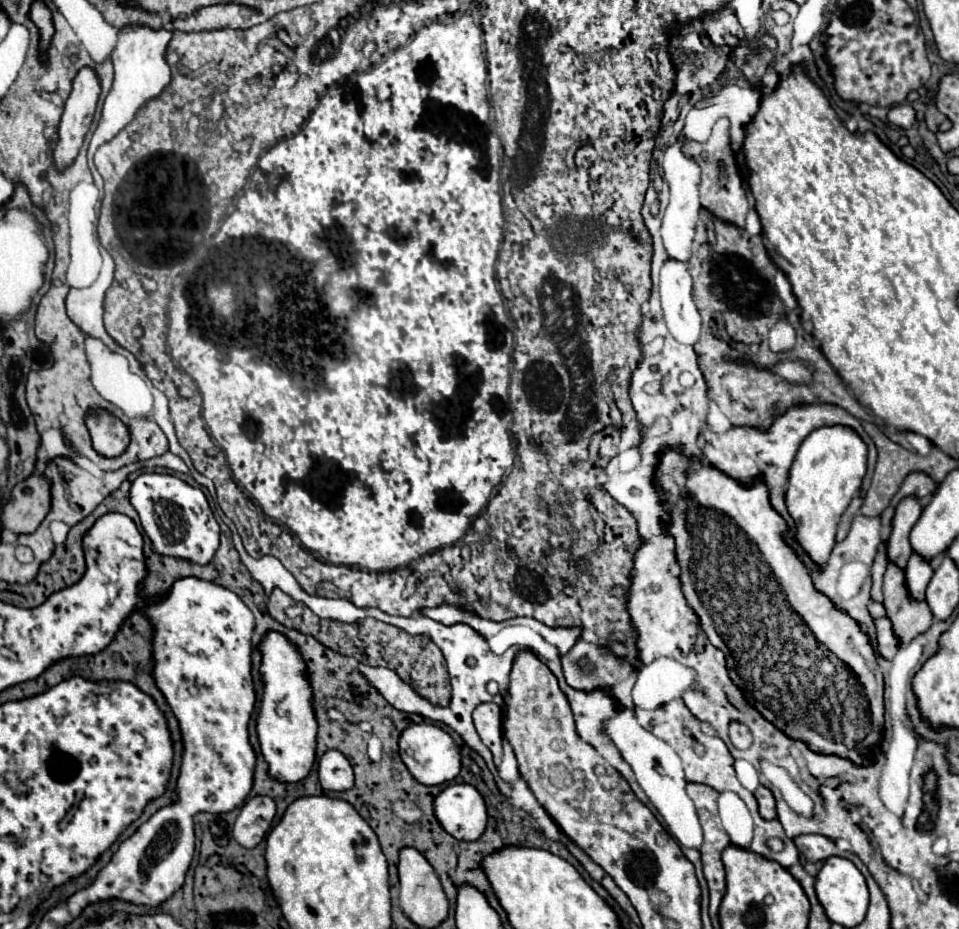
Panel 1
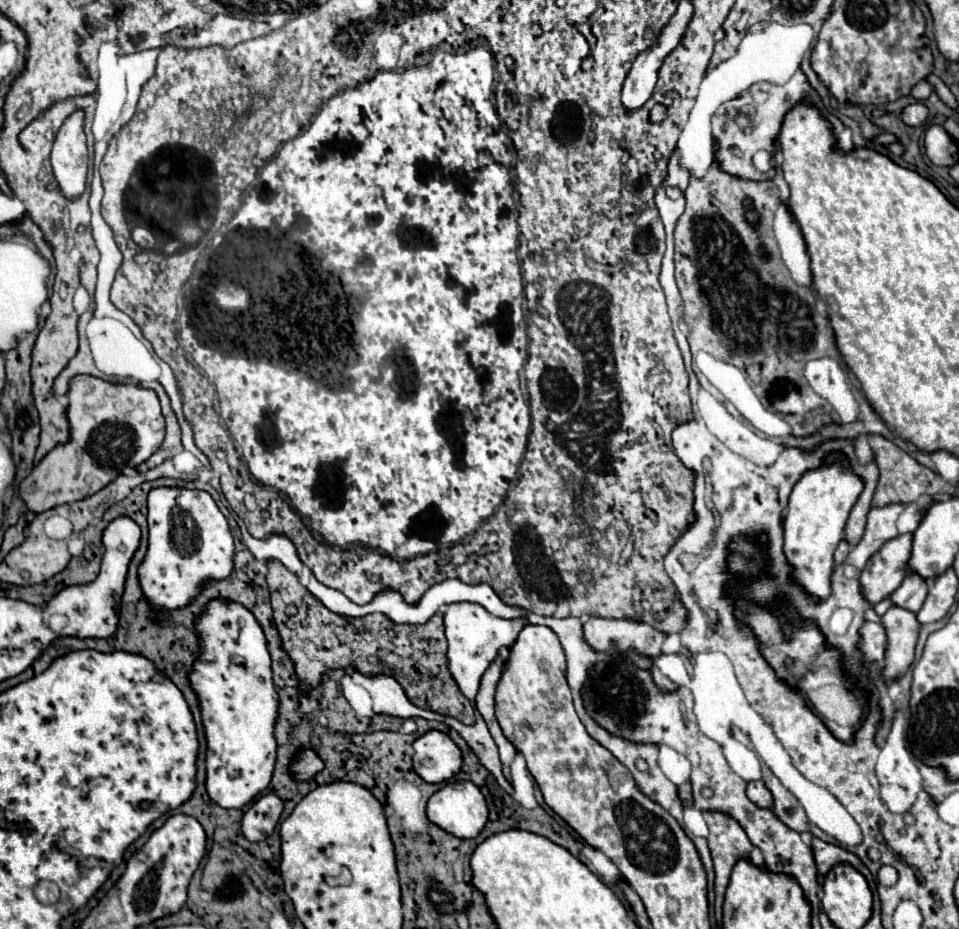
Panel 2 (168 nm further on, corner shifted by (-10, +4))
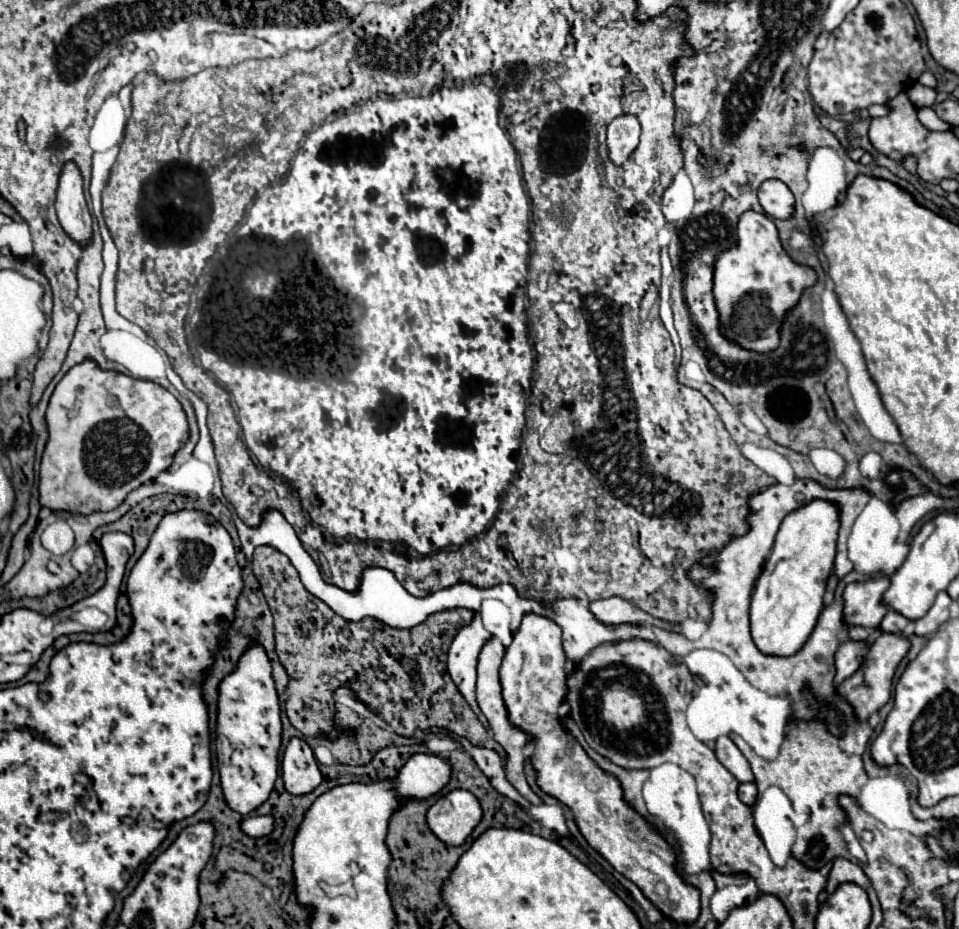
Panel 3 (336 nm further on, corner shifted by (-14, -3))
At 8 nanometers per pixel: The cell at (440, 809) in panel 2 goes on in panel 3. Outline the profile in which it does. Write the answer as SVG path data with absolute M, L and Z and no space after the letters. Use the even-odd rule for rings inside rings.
M457 789L439 797L429 807L427 825L443 843L463 845L481 821L481 815L477 797L465 789Z

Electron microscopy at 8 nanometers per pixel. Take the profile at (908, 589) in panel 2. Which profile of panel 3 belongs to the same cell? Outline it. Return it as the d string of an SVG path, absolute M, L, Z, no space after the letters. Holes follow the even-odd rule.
M887 611L887 615L885 615L885 619L881 621L879 629L881 629L883 633L901 633L907 623L909 623L909 621L907 621L903 615L899 615L899 613L895 613L895 611Z

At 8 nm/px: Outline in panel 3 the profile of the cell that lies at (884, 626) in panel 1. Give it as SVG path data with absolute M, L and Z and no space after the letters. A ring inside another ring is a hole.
M847 641L835 653L835 683L839 685L843 679L851 677L855 669L859 669L869 645L865 641Z

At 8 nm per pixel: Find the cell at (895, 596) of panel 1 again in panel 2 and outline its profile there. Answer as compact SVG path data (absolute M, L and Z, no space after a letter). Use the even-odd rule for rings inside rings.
M891 606L881 618L887 630L887 658L885 658L885 678L901 678L909 664L913 662L913 652L919 636L917 614L901 606Z

